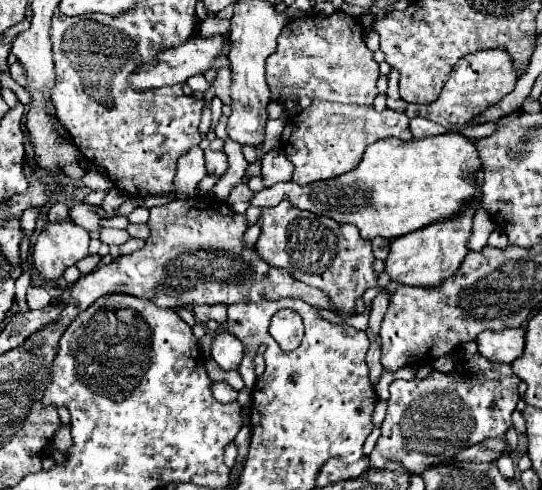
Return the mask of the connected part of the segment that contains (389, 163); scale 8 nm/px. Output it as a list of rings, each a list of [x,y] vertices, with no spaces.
[[[446,133],[438,137],[424,137],[424,139],[410,139],[410,141],[400,141],[400,139],[382,139],[366,147],[362,161],[358,163],[356,169],[334,177],[326,181],[316,181],[308,185],[298,185],[294,181],[286,183],[276,183],[276,187],[262,189],[254,193],[250,199],[250,205],[254,207],[274,207],[284,199],[284,195],[290,197],[292,205],[306,209],[316,215],[326,215],[332,217],[338,223],[352,223],[360,229],[362,239],[374,239],[374,237],[386,237],[386,239],[396,239],[404,233],[416,231],[432,221],[440,221],[446,217],[454,217],[466,199],[474,195],[474,187],[470,181],[462,177],[466,171],[480,171],[480,157],[476,155],[474,143],[470,143],[466,137],[460,133]]]

